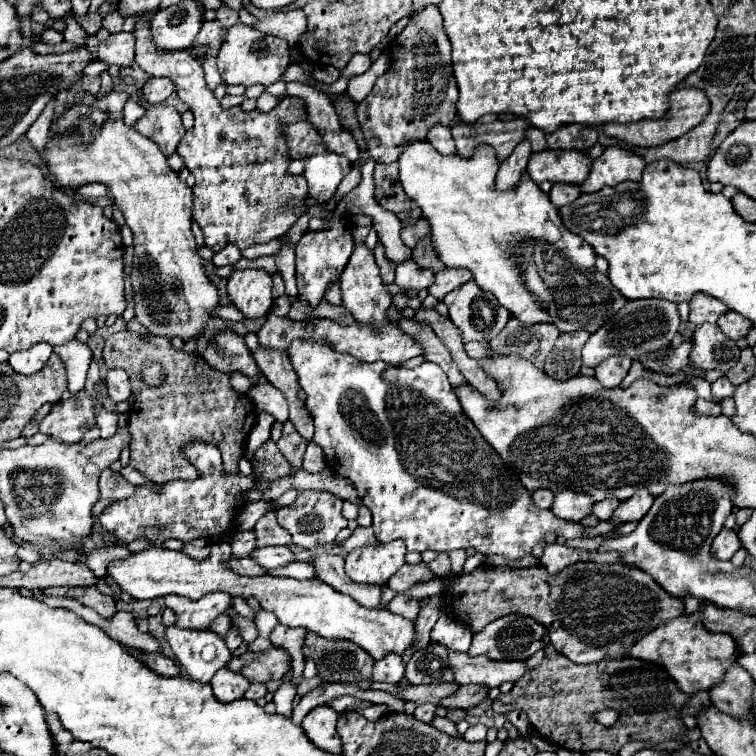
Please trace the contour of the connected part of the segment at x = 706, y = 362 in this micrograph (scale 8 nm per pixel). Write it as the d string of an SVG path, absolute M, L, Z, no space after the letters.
M702 324L692 336L692 368L728 372L740 358L740 348L716 324Z

